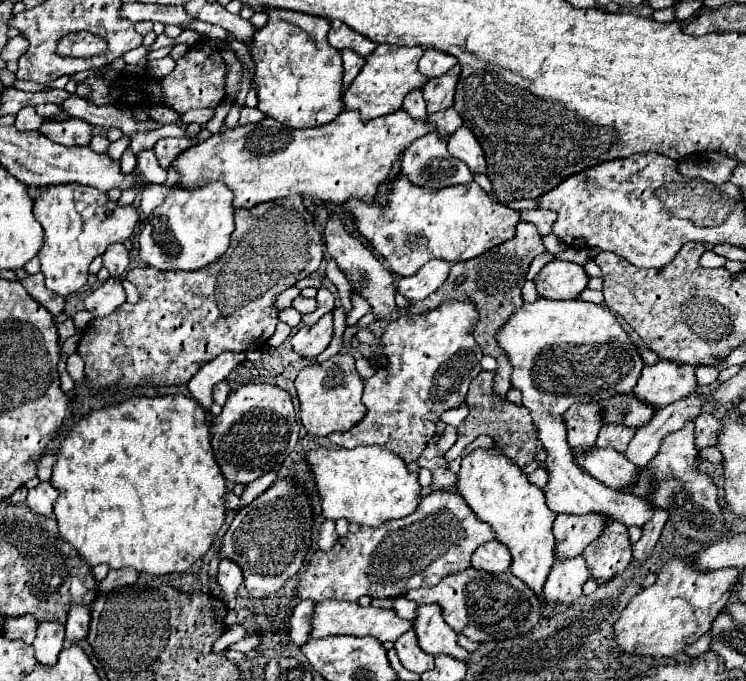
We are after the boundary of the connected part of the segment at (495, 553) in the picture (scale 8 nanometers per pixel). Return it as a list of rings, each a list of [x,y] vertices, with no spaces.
[[[499,541],[487,543],[485,547],[479,547],[473,553],[471,567],[479,569],[479,571],[487,571],[487,573],[503,573],[511,567],[509,549],[505,545],[501,545]]]

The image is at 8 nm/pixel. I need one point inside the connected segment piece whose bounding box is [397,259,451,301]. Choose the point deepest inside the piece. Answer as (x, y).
(433, 274)

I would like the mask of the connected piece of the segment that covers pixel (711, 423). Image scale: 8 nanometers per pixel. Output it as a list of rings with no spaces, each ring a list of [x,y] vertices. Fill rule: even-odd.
[[[705,413],[705,415],[697,417],[695,419],[695,443],[697,443],[697,449],[715,445],[719,429],[721,429],[721,421],[713,419],[711,413]]]

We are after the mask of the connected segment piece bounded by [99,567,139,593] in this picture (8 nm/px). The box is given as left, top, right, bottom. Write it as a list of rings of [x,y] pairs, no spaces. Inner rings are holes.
[[[117,569],[117,571],[109,571],[109,575],[99,583],[99,593],[107,593],[107,591],[113,591],[117,587],[123,587],[123,585],[129,585],[129,583],[135,583],[135,579],[139,577],[137,571],[133,569]],[[135,573],[135,577],[133,577]]]

